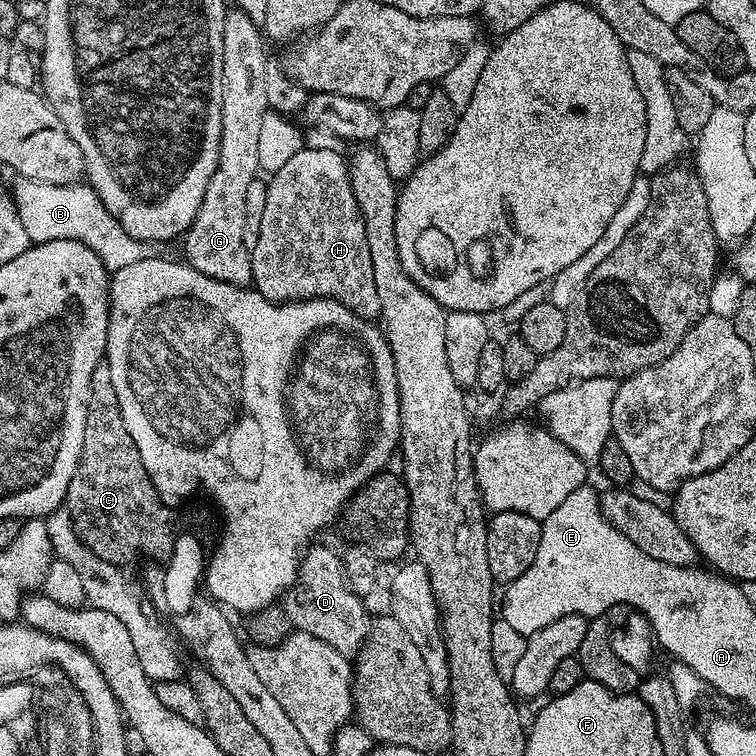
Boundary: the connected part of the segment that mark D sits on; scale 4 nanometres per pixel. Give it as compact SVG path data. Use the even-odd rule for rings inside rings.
M324 548L311 549L312 557L305 559L296 573L296 583L283 597L282 607L293 629L322 638L326 646L334 646L343 656L355 657L365 645L368 637L370 613L360 601L361 593L348 583L343 563L336 562L333 568L324 568L328 564L328 552Z

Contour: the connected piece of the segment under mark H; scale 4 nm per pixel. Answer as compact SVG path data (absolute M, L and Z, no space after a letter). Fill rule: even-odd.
M304 146L290 162L282 169L271 173L267 181L266 210L262 214L262 226L258 230L258 242L250 250L252 253L252 284L255 291L262 293L267 300L287 302L290 300L314 300L323 298L326 300L337 300L342 302L354 314L365 318L376 318L380 314L380 303L378 302L378 289L374 287L374 262L370 258L370 242L366 240L366 226L362 210L358 206L358 198L354 196L352 179L348 173L349 161L344 160L332 148L310 148Z

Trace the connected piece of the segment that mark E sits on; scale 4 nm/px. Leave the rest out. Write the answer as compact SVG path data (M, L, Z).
M579 488L554 513L547 516L540 525L542 538L538 542L538 554L534 554L534 562L530 562L522 578L503 589L504 605L501 608L499 605L499 615L510 622L511 628L518 630L518 634L530 637L542 630L542 626L550 626L550 622L567 616L603 616L609 611L607 608L612 608L615 604L629 604L632 607L629 609L643 614L646 609L652 608L652 604L656 604L654 608L658 608L658 592L672 594L674 590L686 588L686 594L690 594L692 590L696 590L696 594L710 594L710 590L724 590L728 585L727 579L706 576L699 572L699 567L675 568L673 564L655 560L650 554L642 554L642 550L638 550L638 546L634 546L634 542L630 542L630 538L622 535L608 520L599 495L596 496L590 488Z

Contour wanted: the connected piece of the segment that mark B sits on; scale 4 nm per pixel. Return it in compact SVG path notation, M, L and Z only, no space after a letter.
M17 177L12 184L12 195L31 243L80 241L98 254L109 273L117 272L154 254L153 245L149 241L138 240L129 235L87 183L38 183L36 180Z

